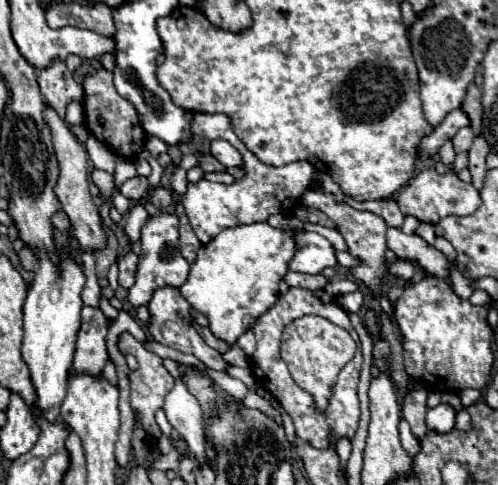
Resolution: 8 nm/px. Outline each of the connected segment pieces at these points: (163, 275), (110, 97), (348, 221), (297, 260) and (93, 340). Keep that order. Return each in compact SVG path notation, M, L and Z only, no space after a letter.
M158 213L156 217L150 217L142 227L142 253L136 269L136 283L128 291L128 301L132 303L132 307L148 305L156 289L164 285L180 287L186 281L188 271L190 265L186 263L178 249L178 217L170 213Z
M98 69L94 75L86 77L84 83L84 115L86 115L86 127L92 131L92 135L96 139L100 139L102 143L108 145L108 149L112 149L118 155L124 157L132 157L140 145L142 145L142 137L144 137L144 129L140 125L138 113L134 109L134 105L130 101L126 101L124 97L120 97L114 89L112 83L112 71L106 69Z
M310 189L308 193L304 193L304 199L302 199L304 205L308 207L316 207L320 209L322 213L326 213L338 227L340 235L344 237L346 245L348 245L348 251L352 257L356 257L360 263L356 267L350 269L350 273L354 275L354 279L358 279L362 285L366 285L368 289L372 291L380 291L382 285L384 285L384 277L388 273L388 267L384 263L384 253L386 253L386 221L370 211L358 211L354 207L350 207L348 203L340 203L336 201L336 197L332 193L326 193L326 191L320 191L320 189Z
M300 231L294 235L296 241L296 253L290 261L290 271L300 273L320 273L324 267L336 267L334 247L332 243L310 231Z
M84 305L74 355L76 373L96 373L96 377L100 377L106 361L110 359L106 349L106 321L108 319L100 311L100 307Z

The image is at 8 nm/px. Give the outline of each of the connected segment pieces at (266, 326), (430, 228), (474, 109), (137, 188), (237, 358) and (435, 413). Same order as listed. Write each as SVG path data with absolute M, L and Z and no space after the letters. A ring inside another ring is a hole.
M290 287L290 291L286 295L280 295L278 301L274 303L272 309L268 309L264 315L260 315L252 327L254 335L256 335L256 351L252 355L252 373L256 377L256 383L260 387L264 387L280 405L282 409L292 417L294 427L296 427L296 435L304 441L308 441L314 449L328 449L334 443L338 443L342 437L352 439L358 423L360 423L360 403L358 403L358 395L356 395L356 387L358 387L358 379L360 379L360 369L362 369L362 351L360 351L360 339L358 333L354 331L354 327L350 325L350 319L346 315L346 311L324 291L310 291L310 289L302 289L302 287ZM304 315L320 315L328 321L332 321L338 327L344 327L352 339L358 343L358 351L354 355L354 359L344 365L344 369L338 373L338 379L332 387L332 397L330 403L324 411L316 409L316 403L312 401L310 393L304 393L304 389L300 389L290 373L286 363L280 359L280 337L282 337L282 329Z
M421 222L416 234L422 237L428 244L433 245L436 239L434 225Z
M474 81L470 87L468 87L468 93L466 93L466 99L462 103L460 109L464 109L464 113L468 113L468 119L470 119L470 127L474 131L474 135L480 135L480 119L482 119L482 103L480 103L480 97L482 97L482 89L480 85Z
M134 177L134 179L128 179L122 187L120 187L120 193L124 195L124 197L128 197L128 199L140 199L144 193L146 193L146 189L148 189L148 179L146 177Z
M238 345L230 347L222 357L224 357L224 361L228 361L234 367L250 367L250 357Z
M440 403L434 409L428 409L426 421L428 421L428 429L430 431L438 431L438 433L446 433L454 427L454 407L448 403Z

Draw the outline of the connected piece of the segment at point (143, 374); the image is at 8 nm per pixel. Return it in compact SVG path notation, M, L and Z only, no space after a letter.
M122 333L122 335L120 335L120 339L118 339L118 351L120 351L124 357L126 357L126 355L132 355L132 357L136 357L136 361L138 361L138 369L134 369L134 371L128 373L130 391L132 391L132 393L130 393L130 405L132 405L132 411L134 411L134 419L142 425L142 429L144 429L144 433L146 433L146 441L158 441L160 435L162 435L162 431L160 431L160 427L158 427L156 421L154 421L154 413L156 413L158 407L162 407L166 393L174 387L174 379L172 379L170 373L164 369L162 359L160 359L158 355L146 351L146 349L142 347L142 343L136 341L130 333Z

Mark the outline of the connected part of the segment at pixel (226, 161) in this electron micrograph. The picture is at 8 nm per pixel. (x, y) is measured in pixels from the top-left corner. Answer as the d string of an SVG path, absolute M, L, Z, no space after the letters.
M222 139L210 141L210 153L226 167L240 167L242 165L240 153L228 141L222 141Z

